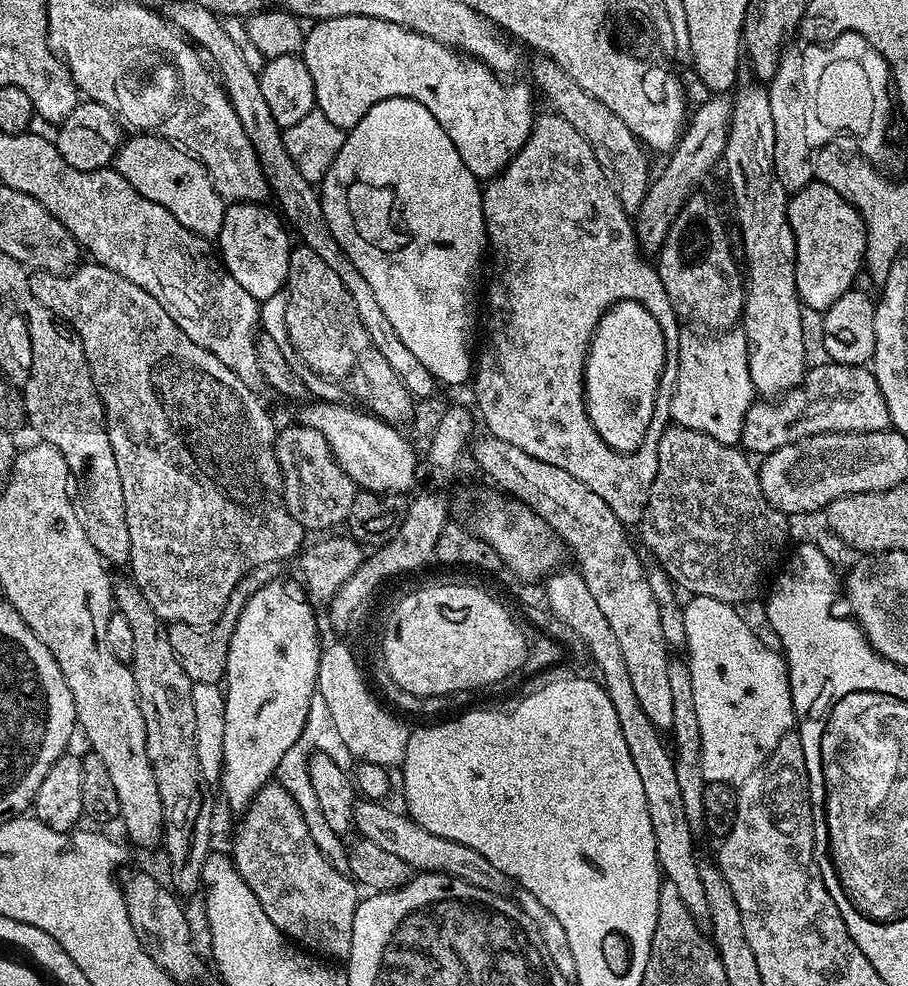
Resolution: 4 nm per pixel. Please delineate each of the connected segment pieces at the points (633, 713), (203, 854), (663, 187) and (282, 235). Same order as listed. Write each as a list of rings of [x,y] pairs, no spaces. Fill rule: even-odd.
[[[558,570],[551,573],[547,580],[546,592],[544,598],[547,607],[556,615],[557,619],[570,631],[570,629],[586,644],[594,658],[597,666],[605,675],[603,690],[610,698],[614,706],[614,714],[618,714],[618,726],[622,726],[622,738],[626,738],[626,747],[630,750],[630,758],[634,762],[635,768],[638,769],[638,775],[642,781],[643,788],[646,789],[646,807],[650,810],[650,822],[654,826],[654,842],[656,843],[656,857],[662,869],[662,876],[667,883],[678,886],[678,894],[682,897],[682,902],[686,902],[686,908],[690,910],[693,918],[697,922],[704,922],[709,919],[708,906],[706,902],[706,889],[702,886],[702,874],[698,874],[698,856],[696,852],[696,840],[694,830],[686,818],[686,806],[682,806],[682,793],[678,786],[678,774],[674,774],[674,762],[672,761],[673,753],[669,745],[660,741],[662,736],[661,729],[655,728],[646,718],[646,710],[638,706],[638,694],[634,694],[634,686],[630,681],[627,673],[626,664],[622,659],[622,650],[619,649],[619,643],[616,641],[615,633],[607,625],[606,618],[603,617],[602,610],[598,607],[598,602],[591,597],[590,590],[586,587],[585,580],[580,576],[579,571],[564,572]]]
[[[117,579],[114,584],[114,608],[122,614],[122,618],[126,618],[126,622],[130,622],[130,630],[134,633],[134,658],[130,662],[132,673],[134,674],[134,682],[138,690],[138,702],[142,710],[142,718],[146,726],[146,754],[150,758],[150,770],[154,770],[154,782],[158,782],[158,794],[162,797],[162,806],[164,807],[164,834],[162,837],[162,849],[168,855],[168,872],[172,875],[170,879],[171,887],[174,889],[177,897],[192,896],[201,891],[202,888],[202,866],[206,862],[209,852],[213,851],[212,844],[212,796],[208,793],[208,780],[204,777],[204,772],[200,769],[200,748],[196,745],[196,700],[192,697],[194,685],[192,679],[186,674],[186,670],[182,670],[182,662],[178,662],[178,654],[174,654],[174,646],[170,646],[170,638],[168,637],[168,629],[165,621],[158,618],[158,614],[154,614],[154,610],[150,606],[150,602],[146,602],[146,598],[142,594],[140,587],[131,579]]]
[[[726,92],[712,94],[709,100],[701,102],[691,113],[680,141],[667,157],[668,165],[660,172],[660,177],[653,179],[648,186],[648,193],[642,206],[634,214],[636,242],[641,253],[659,253],[666,238],[673,231],[672,216],[679,217],[682,209],[693,195],[695,184],[700,184],[712,172],[712,167],[724,159],[728,127],[732,121],[732,96]]]
[[[229,203],[224,210],[218,237],[218,255],[224,262],[224,269],[238,286],[242,286],[242,290],[246,290],[246,294],[261,302],[285,291],[294,247],[293,241],[288,241],[289,229],[285,221],[273,212],[264,204]]]

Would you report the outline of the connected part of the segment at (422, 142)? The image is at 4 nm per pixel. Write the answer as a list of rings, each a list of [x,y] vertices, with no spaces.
[[[386,98],[370,110],[366,110],[356,125],[345,135],[342,150],[338,150],[338,158],[326,170],[324,179],[318,185],[320,193],[320,205],[322,214],[326,214],[326,226],[330,226],[330,234],[338,238],[338,246],[346,250],[346,258],[358,266],[362,278],[370,282],[370,290],[374,290],[374,298],[378,298],[378,303],[386,313],[387,320],[394,325],[394,330],[398,333],[398,338],[402,338],[406,350],[414,353],[414,358],[430,370],[430,374],[441,385],[444,384],[464,384],[469,383],[474,372],[474,352],[468,349],[468,327],[472,324],[472,316],[468,313],[468,291],[472,288],[472,275],[480,268],[480,255],[486,252],[486,233],[484,230],[484,194],[481,181],[476,179],[470,170],[466,170],[466,162],[454,150],[454,142],[450,142],[450,134],[438,126],[438,118],[422,106],[422,102],[414,102],[410,98]]]

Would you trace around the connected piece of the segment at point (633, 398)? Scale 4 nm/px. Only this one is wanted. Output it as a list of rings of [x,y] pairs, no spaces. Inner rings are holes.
[[[622,300],[599,320],[584,368],[584,399],[591,424],[616,452],[635,451],[643,442],[656,409],[664,360],[665,340],[661,327],[640,303]]]

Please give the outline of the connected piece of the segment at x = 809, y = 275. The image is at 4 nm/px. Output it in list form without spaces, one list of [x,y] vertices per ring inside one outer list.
[[[819,182],[791,193],[788,221],[796,239],[796,289],[801,305],[823,314],[842,294],[853,291],[856,275],[865,267],[866,226],[860,211],[838,190]]]

